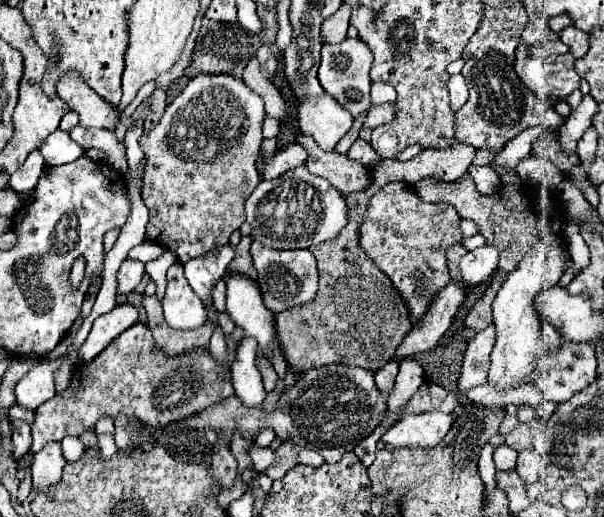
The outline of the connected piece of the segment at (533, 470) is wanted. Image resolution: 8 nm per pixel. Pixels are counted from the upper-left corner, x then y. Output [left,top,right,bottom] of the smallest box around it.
[515,448,545,484]

